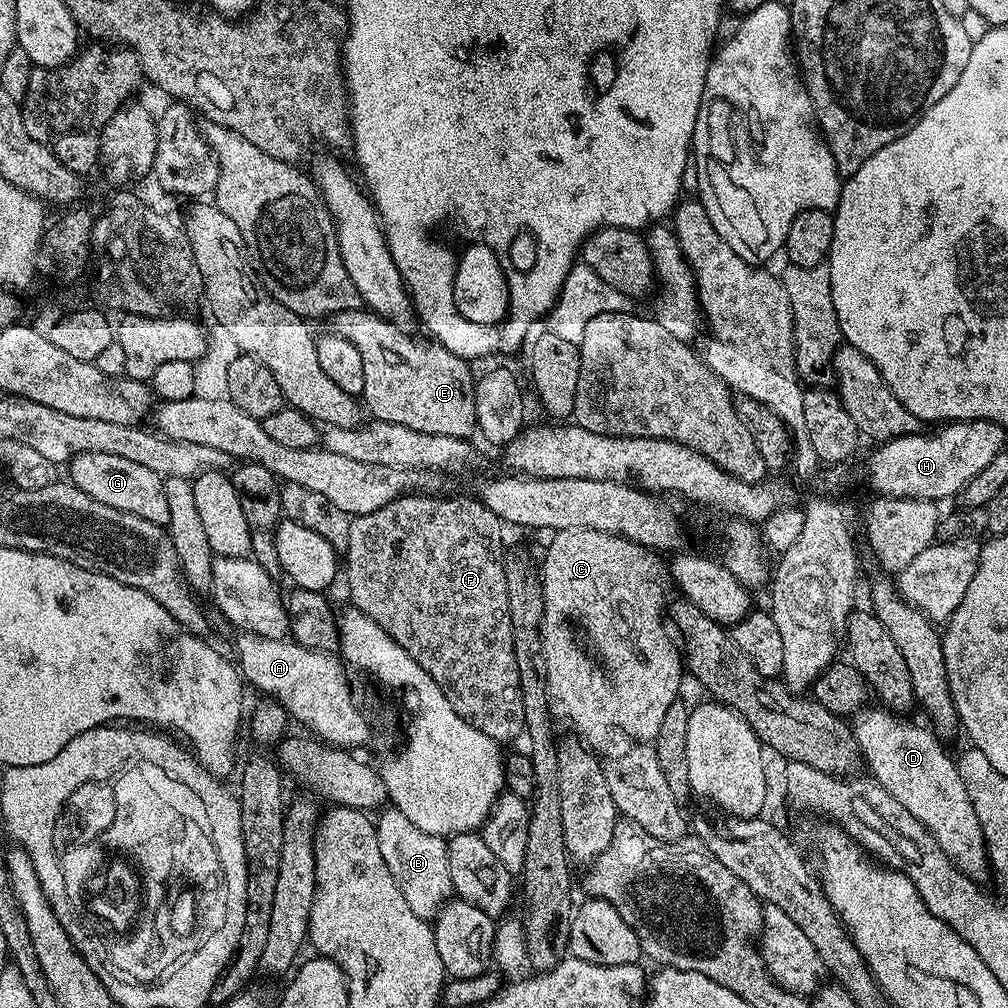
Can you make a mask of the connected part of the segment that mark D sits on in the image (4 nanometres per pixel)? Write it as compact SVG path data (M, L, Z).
M888 710L868 711L861 711L855 717L856 724L854 720L851 725L866 768L868 764L873 778L912 815L909 817L915 823L934 837L961 872L974 881L983 881L983 876L990 872L987 846L957 761L948 757L944 749L947 747L931 727L907 724L904 718Z

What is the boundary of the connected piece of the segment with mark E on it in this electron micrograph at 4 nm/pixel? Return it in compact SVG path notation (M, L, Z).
M361 306L354 310L342 310L334 317L334 332L354 344L362 356L365 370L366 408L375 419L394 422L394 426L410 426L410 430L422 430L422 434L444 434L446 438L463 440L477 431L476 426L476 382L472 376L473 365L458 354L446 350L435 340L415 340L405 329L384 320L376 313Z

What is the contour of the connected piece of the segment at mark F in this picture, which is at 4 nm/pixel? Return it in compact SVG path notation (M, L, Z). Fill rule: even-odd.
M436 494L400 496L394 502L382 506L382 510L374 510L374 514L352 517L350 542L346 549L348 596L352 599L349 601L351 607L366 614L374 622L378 622L378 626L382 626L382 630L386 630L386 634L390 634L390 638L394 638L394 642L398 642L398 646L402 646L402 650L406 650L406 654L410 654L410 658L414 658L414 662L418 662L418 666L422 666L422 670L426 670L426 674L430 674L430 678L434 678L434 682L438 682L438 686L442 686L442 694L446 694L446 698L450 698L450 706L463 720L470 722L470 726L482 730L482 734L494 738L497 742L505 742L504 740L510 739L511 736L518 734L520 736L525 731L524 703L518 678L518 662L514 658L514 634L510 622L510 602L508 601L506 574L504 573L506 543L504 544L503 530L505 531L505 529L499 518L479 498L467 500L464 496L432 495Z

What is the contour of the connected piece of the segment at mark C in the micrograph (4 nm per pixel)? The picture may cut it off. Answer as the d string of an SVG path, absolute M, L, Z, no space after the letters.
M571 528L570 530L562 530L561 532L556 532L553 535L553 540L549 542L548 549L544 552L544 565L541 563L538 568L538 573L540 576L540 593L544 599L544 619L540 622L540 641L544 647L544 657L546 658L546 678L548 679L548 711L549 715L557 722L562 722L566 726L574 728L573 732L587 747L591 748L592 751L603 754L603 752L608 751L614 740L630 740L629 743L632 744L646 744L655 741L656 735L658 734L658 725L662 722L662 714L666 714L666 710L670 710L670 706L678 698L678 693L676 692L680 688L680 668L682 672L682 652L679 647L676 648L672 645L672 640L668 637L669 629L666 627L664 629L664 624L660 621L660 611L665 611L666 600L664 604L664 588L660 584L668 584L670 580L669 573L667 571L660 572L660 560L661 557L657 555L655 551L649 550L641 546L641 544L636 544L632 540L627 540L624 536L615 536L609 532L603 532L602 530L586 530L585 528Z

